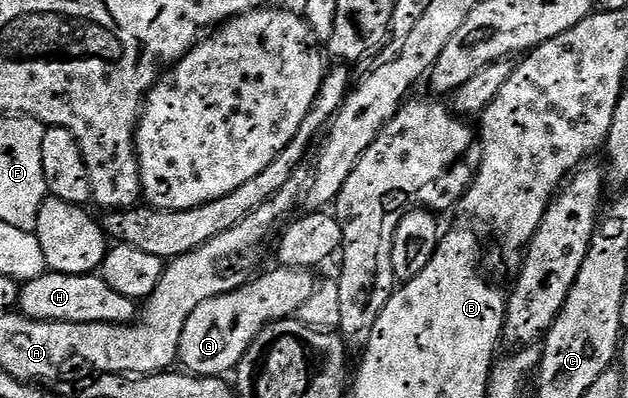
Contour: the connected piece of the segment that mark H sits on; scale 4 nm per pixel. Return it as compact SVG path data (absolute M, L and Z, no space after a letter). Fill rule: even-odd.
M47 271L44 275L32 276L21 286L18 310L31 320L46 323L107 323L128 326L136 322L139 307L136 300L127 298L107 285L100 274L59 274Z

